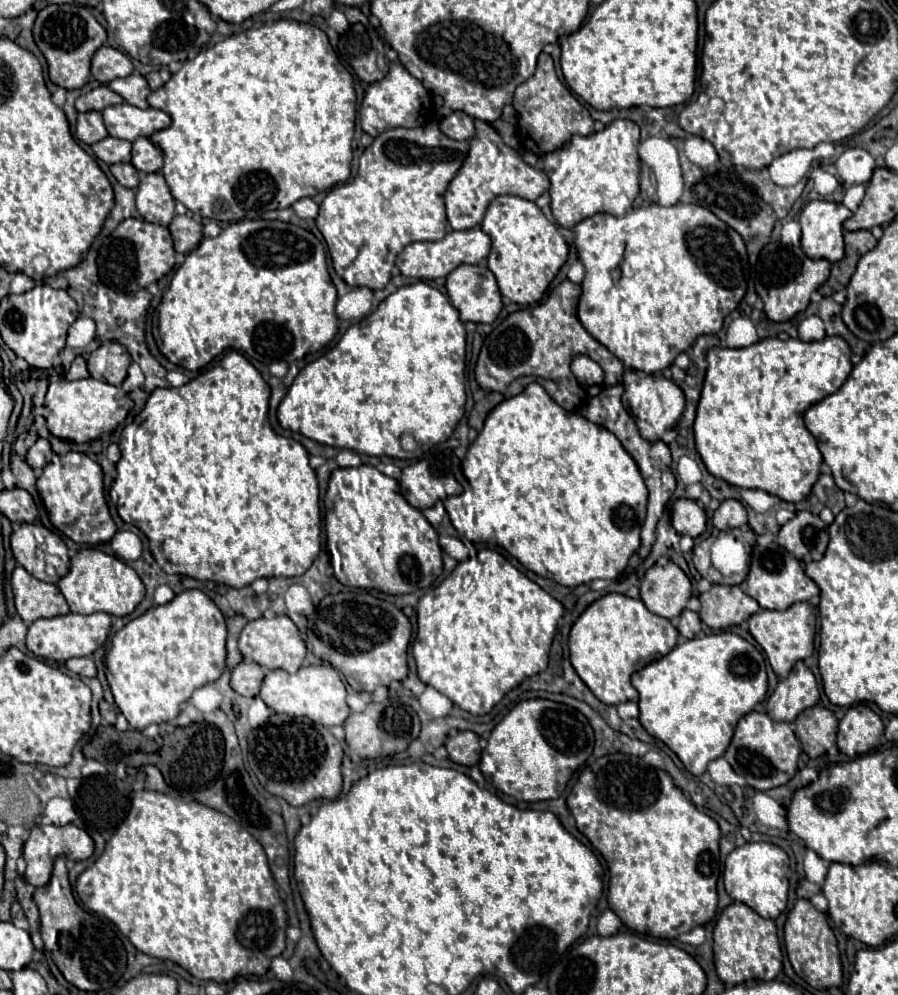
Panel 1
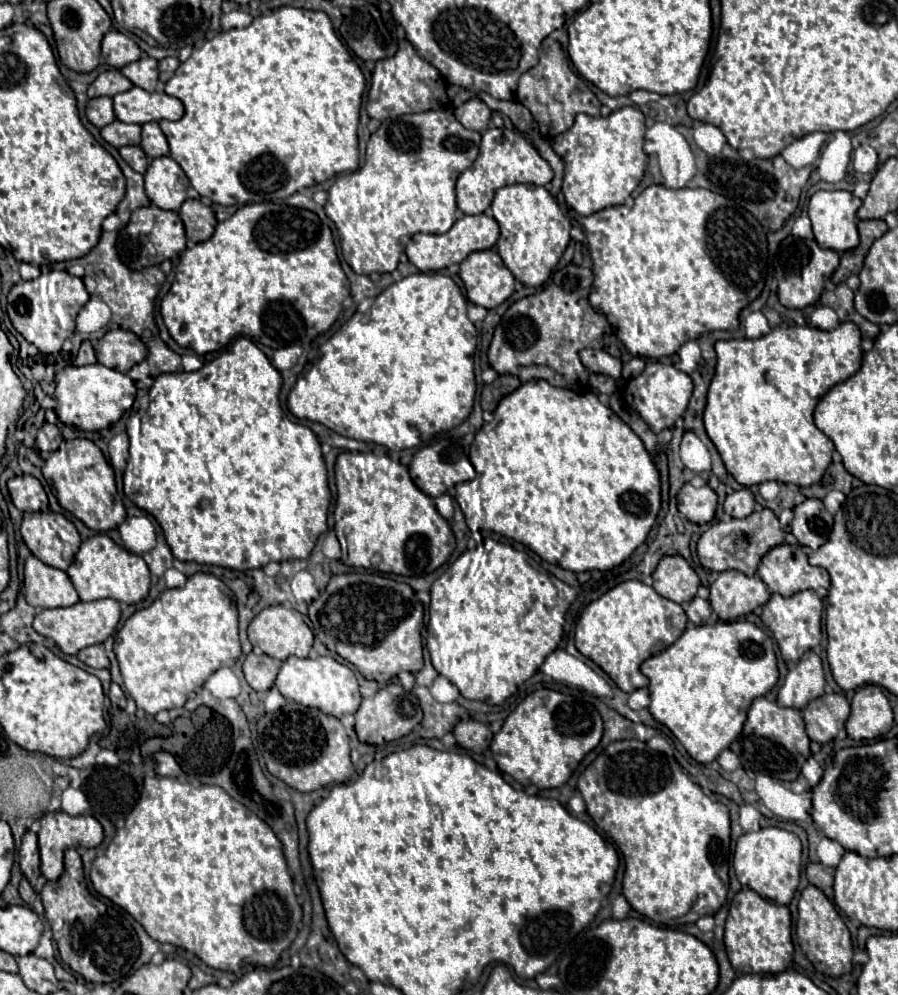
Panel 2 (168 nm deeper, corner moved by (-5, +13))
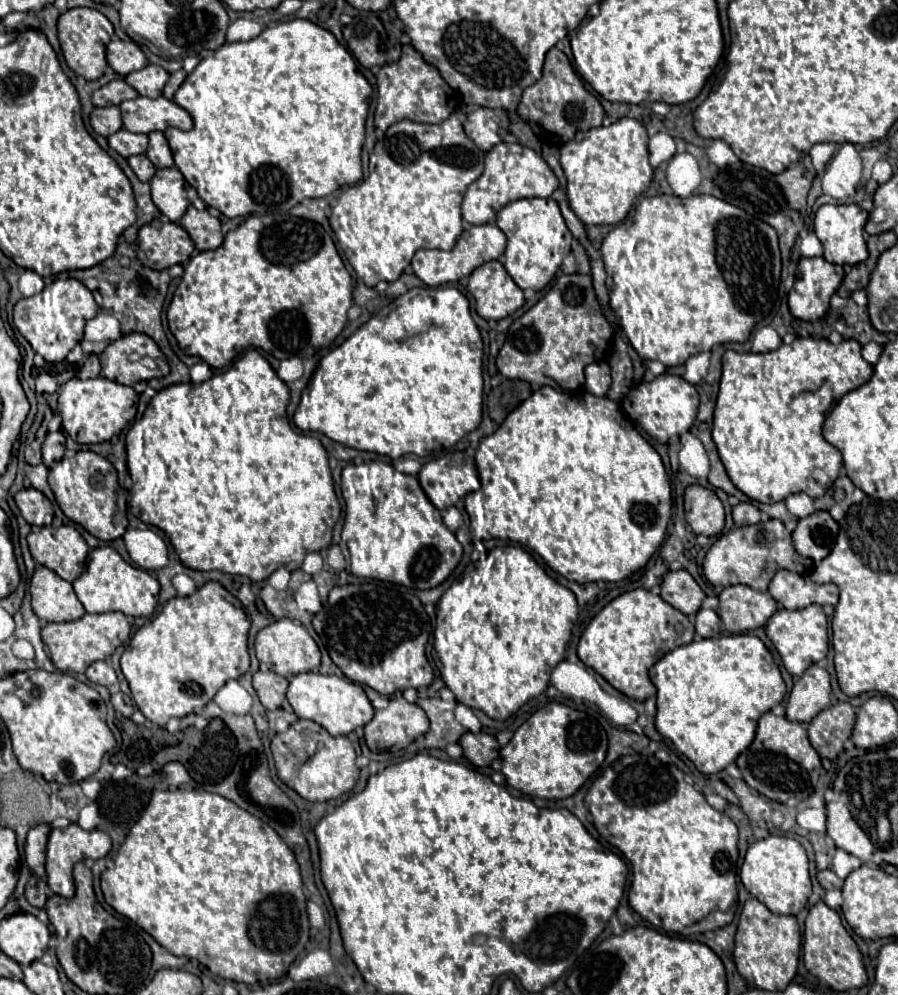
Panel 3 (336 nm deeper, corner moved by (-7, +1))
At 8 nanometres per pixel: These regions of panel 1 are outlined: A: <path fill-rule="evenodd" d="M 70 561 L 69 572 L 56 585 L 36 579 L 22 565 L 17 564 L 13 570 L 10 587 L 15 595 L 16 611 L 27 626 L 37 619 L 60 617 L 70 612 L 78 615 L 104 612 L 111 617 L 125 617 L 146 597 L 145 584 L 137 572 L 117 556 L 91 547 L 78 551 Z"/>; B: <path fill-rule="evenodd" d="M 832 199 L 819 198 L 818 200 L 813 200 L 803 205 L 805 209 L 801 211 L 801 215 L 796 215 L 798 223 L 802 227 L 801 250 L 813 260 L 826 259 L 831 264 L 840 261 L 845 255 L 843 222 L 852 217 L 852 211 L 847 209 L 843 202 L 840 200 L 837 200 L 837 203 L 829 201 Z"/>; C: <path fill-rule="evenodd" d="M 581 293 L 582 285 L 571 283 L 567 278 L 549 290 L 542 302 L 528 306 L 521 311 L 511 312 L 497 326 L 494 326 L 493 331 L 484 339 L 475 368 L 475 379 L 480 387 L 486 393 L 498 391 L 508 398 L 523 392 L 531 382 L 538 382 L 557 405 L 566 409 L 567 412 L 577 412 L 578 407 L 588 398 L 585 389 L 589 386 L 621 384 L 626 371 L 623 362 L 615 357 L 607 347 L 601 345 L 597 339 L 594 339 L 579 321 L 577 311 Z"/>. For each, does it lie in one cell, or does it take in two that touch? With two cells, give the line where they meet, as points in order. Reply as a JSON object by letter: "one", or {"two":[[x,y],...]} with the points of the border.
{"A":{"two":[[57,584],[64,598],[70,611]]},"B":"one","C":{"two":[[603,384],[602,369],[589,356],[578,354],[570,362],[569,367],[584,389]]}}

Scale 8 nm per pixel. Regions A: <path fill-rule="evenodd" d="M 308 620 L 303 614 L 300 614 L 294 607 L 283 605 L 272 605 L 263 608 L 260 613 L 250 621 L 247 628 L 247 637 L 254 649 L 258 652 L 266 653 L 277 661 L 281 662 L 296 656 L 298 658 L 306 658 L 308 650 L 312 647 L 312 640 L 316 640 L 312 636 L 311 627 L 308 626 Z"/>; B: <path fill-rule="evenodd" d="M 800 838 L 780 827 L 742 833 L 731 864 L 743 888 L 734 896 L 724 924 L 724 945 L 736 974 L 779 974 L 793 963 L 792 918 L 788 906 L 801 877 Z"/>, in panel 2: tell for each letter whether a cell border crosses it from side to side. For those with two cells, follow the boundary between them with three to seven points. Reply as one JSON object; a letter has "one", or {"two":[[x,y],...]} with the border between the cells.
{"A":"one","B":{"two":[[743,888],[749,887],[765,899],[786,905]]}}

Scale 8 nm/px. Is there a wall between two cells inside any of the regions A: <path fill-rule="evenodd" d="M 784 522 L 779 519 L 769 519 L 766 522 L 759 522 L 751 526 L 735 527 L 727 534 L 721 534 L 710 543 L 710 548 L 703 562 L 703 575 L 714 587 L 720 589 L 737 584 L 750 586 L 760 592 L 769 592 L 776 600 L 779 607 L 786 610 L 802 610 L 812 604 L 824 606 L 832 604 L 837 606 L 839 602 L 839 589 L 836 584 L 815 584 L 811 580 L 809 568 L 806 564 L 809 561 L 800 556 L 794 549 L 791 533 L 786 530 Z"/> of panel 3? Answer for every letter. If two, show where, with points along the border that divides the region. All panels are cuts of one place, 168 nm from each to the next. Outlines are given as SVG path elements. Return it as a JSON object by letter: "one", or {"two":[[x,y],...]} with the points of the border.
{"A":{"two":[[808,574],[785,569],[779,570],[771,578],[767,590]]}}

